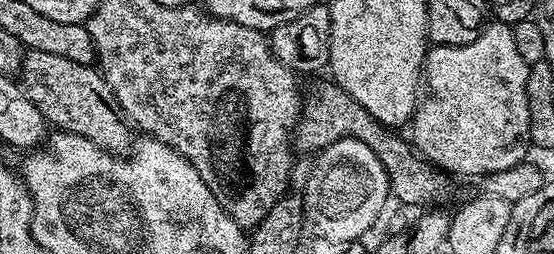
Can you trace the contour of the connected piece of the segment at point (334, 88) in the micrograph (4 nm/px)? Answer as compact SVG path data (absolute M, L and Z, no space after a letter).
M326 78L315 86L303 103L300 120L292 137L293 147L297 153L314 154L331 143L344 140L347 134L362 142L367 153L382 160L382 168L386 168L388 177L388 188L395 201L397 198L408 206L447 207L447 202L452 198L453 179L422 157L411 141L405 135L404 138L400 135L403 133L376 121L340 85L333 79Z

